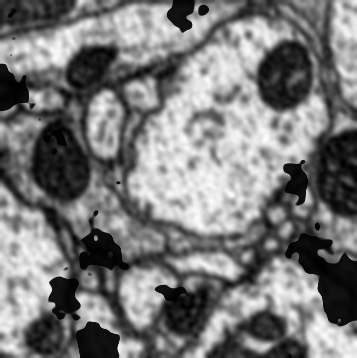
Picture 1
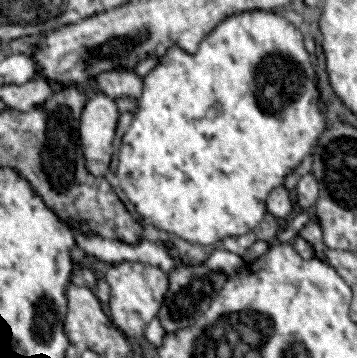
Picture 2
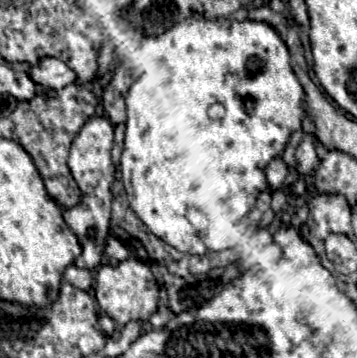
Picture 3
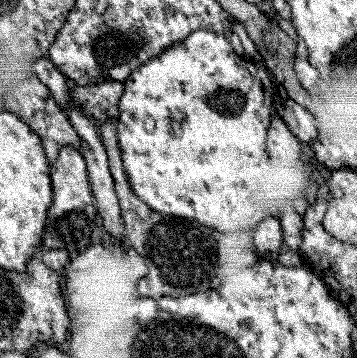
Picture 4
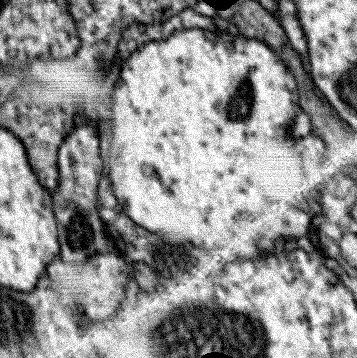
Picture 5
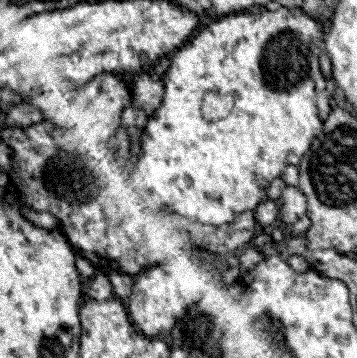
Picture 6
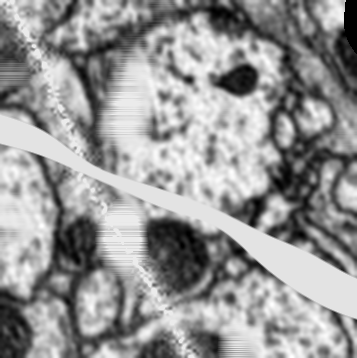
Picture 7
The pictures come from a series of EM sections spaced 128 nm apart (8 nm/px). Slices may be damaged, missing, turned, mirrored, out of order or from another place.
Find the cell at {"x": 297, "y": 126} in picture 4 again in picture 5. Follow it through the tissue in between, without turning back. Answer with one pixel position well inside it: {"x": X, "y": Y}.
{"x": 306, "y": 156}

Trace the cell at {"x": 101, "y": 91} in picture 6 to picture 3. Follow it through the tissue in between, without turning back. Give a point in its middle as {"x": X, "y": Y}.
{"x": 90, "y": 159}

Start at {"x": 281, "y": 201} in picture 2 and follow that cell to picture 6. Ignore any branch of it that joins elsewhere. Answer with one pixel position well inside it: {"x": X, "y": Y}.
{"x": 266, "y": 214}

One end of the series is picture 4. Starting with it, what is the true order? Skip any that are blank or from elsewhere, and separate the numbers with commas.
4, 7, 5, 3, 2, 1, 6

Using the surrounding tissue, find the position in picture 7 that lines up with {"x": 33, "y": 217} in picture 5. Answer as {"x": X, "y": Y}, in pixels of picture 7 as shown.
{"x": 41, "y": 224}

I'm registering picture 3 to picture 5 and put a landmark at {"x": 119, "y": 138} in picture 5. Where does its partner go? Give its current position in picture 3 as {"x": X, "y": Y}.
{"x": 131, "y": 141}

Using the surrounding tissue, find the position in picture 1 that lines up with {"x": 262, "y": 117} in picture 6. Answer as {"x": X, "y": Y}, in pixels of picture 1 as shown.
{"x": 269, "y": 125}

